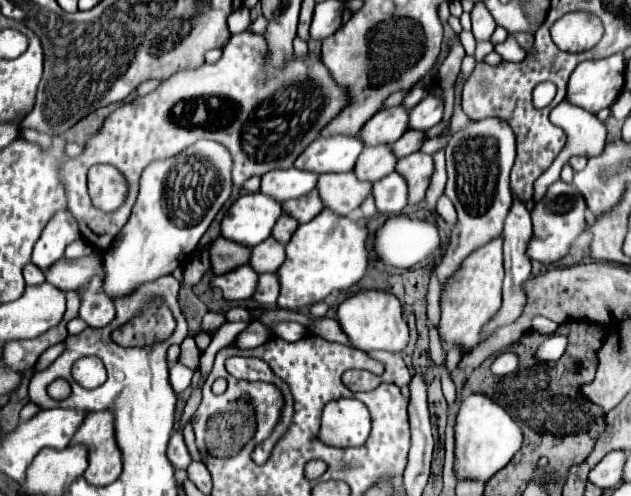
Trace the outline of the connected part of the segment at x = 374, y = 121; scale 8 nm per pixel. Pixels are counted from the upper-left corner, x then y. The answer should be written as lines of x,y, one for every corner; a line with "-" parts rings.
401,105
391,109
381,109
365,123
365,127
359,133
359,139
365,143
365,147
375,147
385,143
391,145
407,131
407,115
409,111

